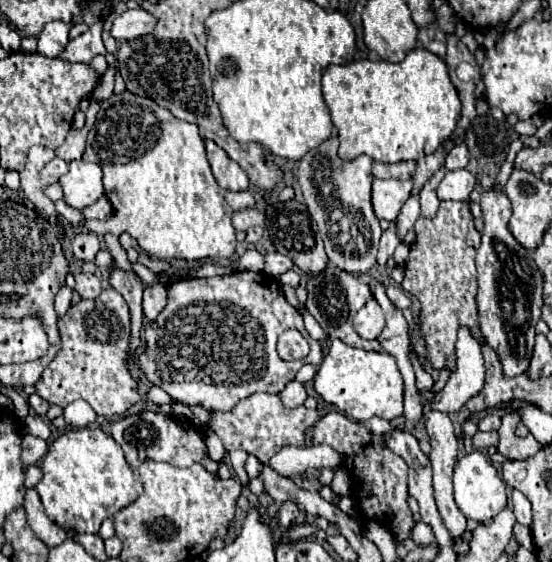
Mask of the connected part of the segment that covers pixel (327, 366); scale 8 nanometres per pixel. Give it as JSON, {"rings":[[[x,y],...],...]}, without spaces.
{"rings":[[[333,340],[329,354],[315,374],[315,390],[327,404],[335,404],[349,418],[367,422],[371,416],[395,420],[403,416],[403,378],[397,362],[387,352],[373,352],[347,346],[341,340]]]}

